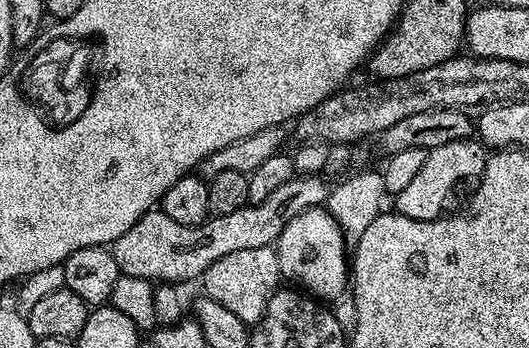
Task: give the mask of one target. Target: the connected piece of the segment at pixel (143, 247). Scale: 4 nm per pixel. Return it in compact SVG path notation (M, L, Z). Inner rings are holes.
M294 176L289 183L281 183L269 199L261 203L242 205L230 215L211 217L199 225L182 225L162 211L141 215L125 235L110 246L122 275L133 275L152 283L198 282L210 265L221 255L232 251L250 251L253 247L274 246L275 240L285 231L285 223L301 211L322 206L326 202L329 185L322 176Z

